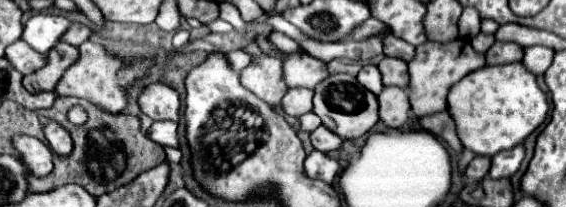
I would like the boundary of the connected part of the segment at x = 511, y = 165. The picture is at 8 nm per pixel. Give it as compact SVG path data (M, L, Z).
M523 145L515 147L515 151L501 151L499 155L495 155L495 159L491 159L489 177L491 179L507 179L507 177L511 177L519 169L523 157L525 157Z

